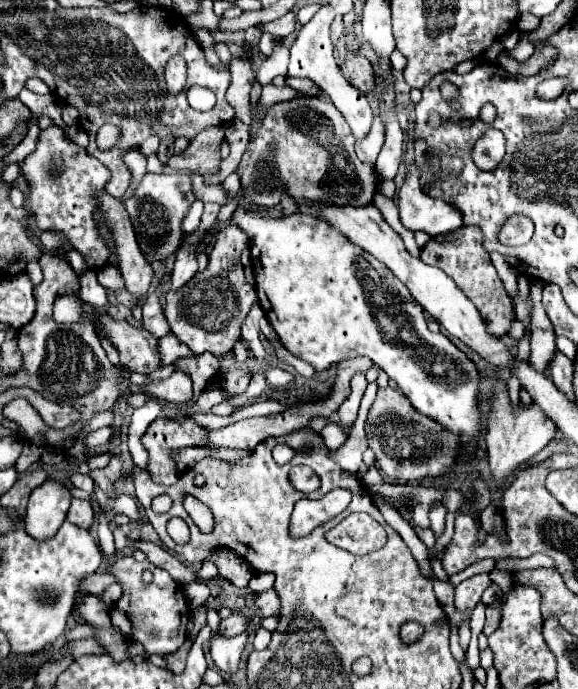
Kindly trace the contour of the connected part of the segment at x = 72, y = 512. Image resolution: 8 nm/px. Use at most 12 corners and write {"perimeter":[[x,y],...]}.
{"perimeter":[[75,500],[67,520],[89,530],[95,522],[93,504]]}

